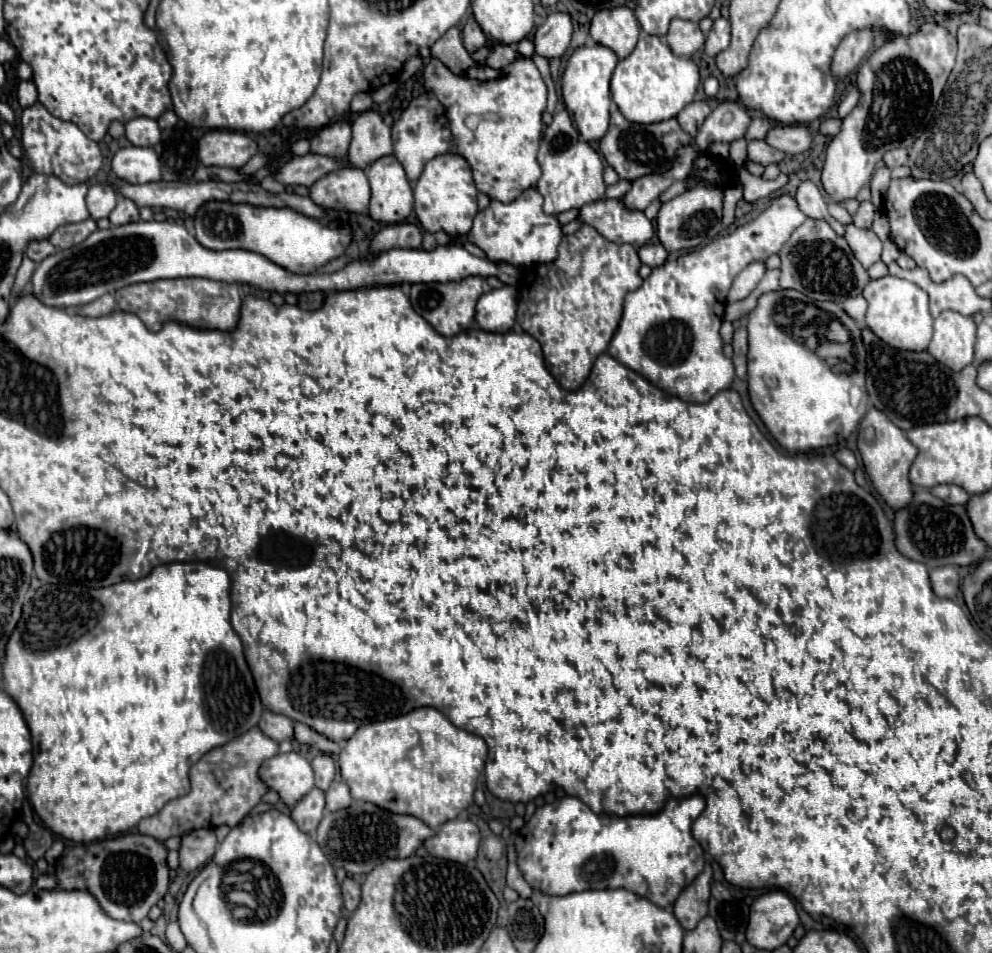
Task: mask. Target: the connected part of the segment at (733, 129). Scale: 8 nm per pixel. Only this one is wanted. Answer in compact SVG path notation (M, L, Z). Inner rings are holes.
M734 101L720 103L704 121L700 127L700 133L696 135L696 149L706 151L708 143L712 141L726 141L732 143L734 139L744 137L744 129L748 127L750 115L746 109L742 109Z

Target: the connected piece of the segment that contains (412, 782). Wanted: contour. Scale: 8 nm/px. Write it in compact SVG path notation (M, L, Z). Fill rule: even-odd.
M420 707L406 715L362 725L342 747L338 755L342 781L350 787L354 801L374 803L376 807L398 813L412 815L424 821L430 829L438 829L444 821L456 819L474 801L474 789L478 775L484 769L488 747L482 737L476 737L464 729L456 729L438 709Z

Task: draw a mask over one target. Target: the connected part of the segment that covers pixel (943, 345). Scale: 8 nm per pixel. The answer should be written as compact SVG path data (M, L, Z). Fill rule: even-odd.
M944 311L934 319L934 335L928 353L952 371L960 371L974 361L976 323L956 311Z

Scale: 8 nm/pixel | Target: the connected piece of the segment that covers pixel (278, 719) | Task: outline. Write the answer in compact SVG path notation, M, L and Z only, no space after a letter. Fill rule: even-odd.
M264 711L258 723L260 731L268 737L272 737L274 741L284 741L284 739L292 739L292 721L284 715L276 715L270 711Z

